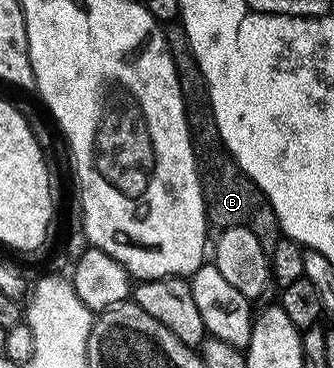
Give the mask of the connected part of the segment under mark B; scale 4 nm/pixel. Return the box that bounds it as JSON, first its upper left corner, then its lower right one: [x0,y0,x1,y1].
[164,21,282,253]

